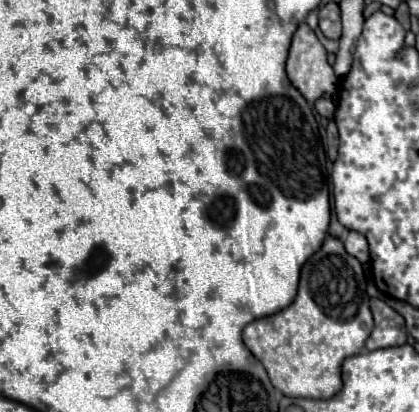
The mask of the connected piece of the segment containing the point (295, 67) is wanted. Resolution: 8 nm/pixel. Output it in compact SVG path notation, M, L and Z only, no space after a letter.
M305 22L299 24L297 32L293 34L287 76L307 98L307 102L315 102L323 94L333 94L337 90L339 78L327 62L327 52Z

